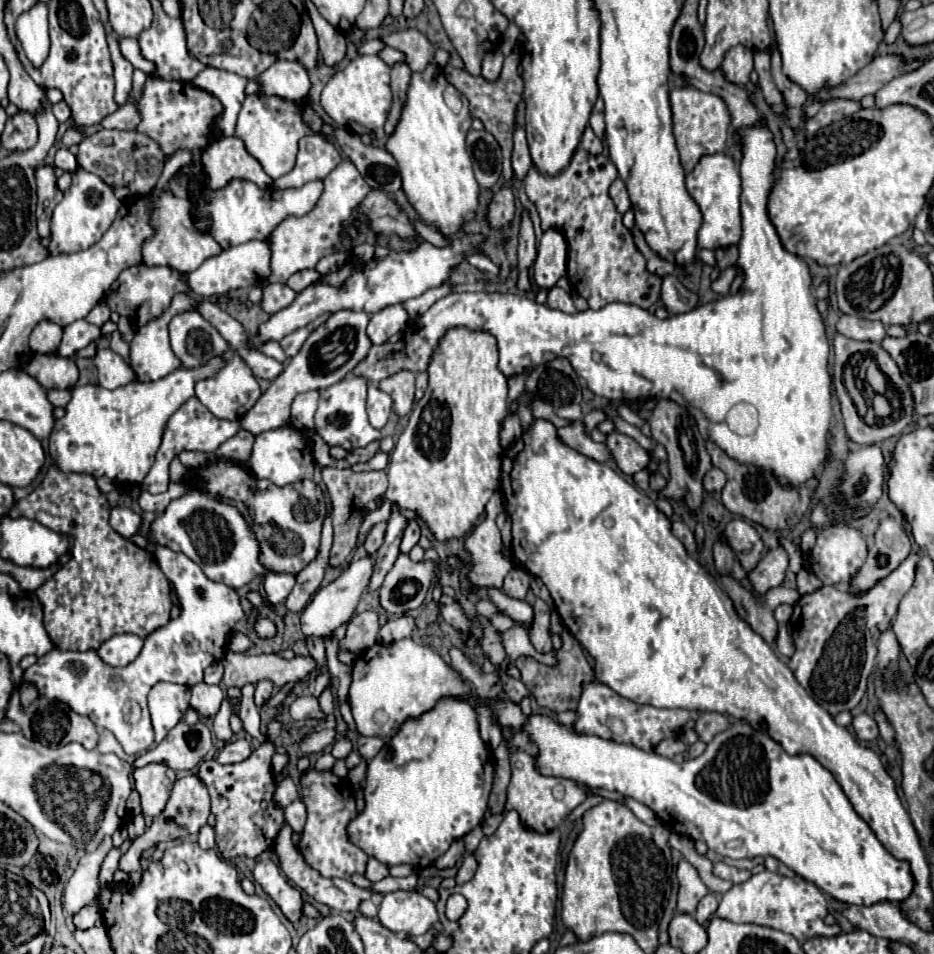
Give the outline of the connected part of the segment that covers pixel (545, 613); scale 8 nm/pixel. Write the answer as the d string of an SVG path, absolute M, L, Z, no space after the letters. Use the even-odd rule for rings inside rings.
M536 599L534 603L534 619L532 625L528 627L528 637L534 645L534 649L542 649L544 653L552 651L552 641L550 641L550 607L542 601Z

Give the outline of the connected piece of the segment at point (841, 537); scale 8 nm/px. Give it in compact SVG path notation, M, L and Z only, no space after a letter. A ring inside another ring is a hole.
M832 525L818 531L816 545L810 551L810 569L824 585L848 583L852 575L860 571L864 561L866 561L866 539L860 535L860 531L846 525Z

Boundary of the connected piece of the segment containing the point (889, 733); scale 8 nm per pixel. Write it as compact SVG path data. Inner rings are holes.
M876 711L874 719L878 721L878 727L880 727L880 737L882 737L888 745L894 745L894 729L892 729L892 727L890 727L890 723L886 721L884 713L882 713L882 711Z

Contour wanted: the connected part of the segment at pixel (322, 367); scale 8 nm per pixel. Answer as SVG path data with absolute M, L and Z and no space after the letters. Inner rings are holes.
M356 311L332 313L328 321L306 339L298 355L290 359L290 365L286 365L282 375L278 375L272 381L268 391L262 393L262 397L254 403L254 407L240 417L240 427L252 435L260 435L262 431L286 425L290 421L290 403L298 393L306 393L312 389L322 391L342 381L366 357L368 349L372 347L372 341L368 341L366 335L366 325L368 325L366 313Z

